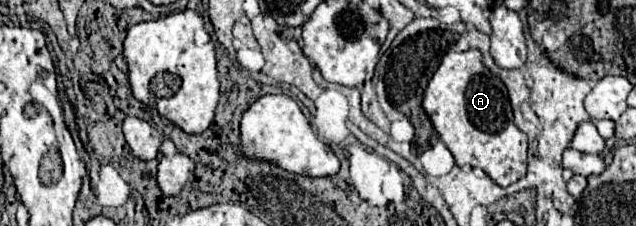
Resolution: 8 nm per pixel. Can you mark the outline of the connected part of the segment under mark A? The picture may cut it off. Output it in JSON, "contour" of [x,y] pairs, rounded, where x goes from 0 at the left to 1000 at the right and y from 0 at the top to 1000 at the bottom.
{"contour":[[[752,217],[701,235],[695,288],[673,367],[664,473],[695,633],[711,668],[720,739],[755,739],[786,827],[799,827],[827,774],[830,606],[808,544],[796,385],[761,296]]]}

